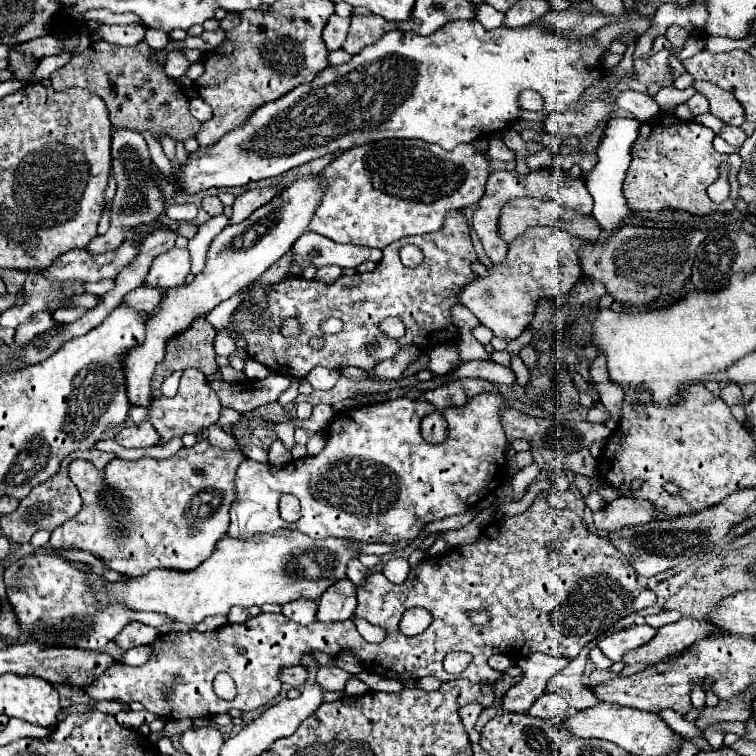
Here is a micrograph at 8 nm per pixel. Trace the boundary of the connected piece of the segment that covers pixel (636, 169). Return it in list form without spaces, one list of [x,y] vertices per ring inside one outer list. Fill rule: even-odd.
[[[660,114],[648,122],[644,122],[640,126],[640,136],[632,146],[632,164],[626,172],[626,180],[624,180],[624,196],[626,202],[630,206],[632,212],[636,210],[664,210],[664,208],[674,208],[674,210],[686,210],[690,214],[698,214],[698,216],[706,216],[712,212],[730,212],[734,208],[734,202],[738,200],[738,170],[740,170],[740,156],[738,154],[718,154],[712,146],[714,140],[714,132],[698,122],[686,122],[686,120],[678,120],[674,114]],[[718,164],[728,164],[730,166],[730,194],[734,194],[732,198],[728,198],[722,204],[714,204],[708,194],[706,188],[710,184],[714,184],[718,180]]]

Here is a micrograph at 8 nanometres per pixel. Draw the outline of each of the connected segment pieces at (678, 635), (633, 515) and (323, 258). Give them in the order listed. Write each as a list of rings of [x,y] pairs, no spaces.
[[[680,618],[674,624],[666,624],[658,628],[658,634],[644,646],[630,650],[624,654],[624,664],[656,664],[666,656],[674,656],[690,646],[694,646],[698,640],[714,634],[714,624],[702,624],[694,618]]]
[[[622,496],[594,514],[594,522],[602,530],[618,530],[622,526],[646,524],[656,518],[656,508],[640,498]]]
[[[306,232],[302,234],[294,246],[292,246],[292,254],[294,254],[294,268],[290,270],[288,276],[300,276],[302,270],[310,264],[314,264],[316,268],[322,266],[336,265],[340,268],[356,268],[366,262],[380,262],[382,258],[382,250],[378,248],[362,248],[362,246],[350,246],[350,244],[336,244],[320,234],[312,234]]]

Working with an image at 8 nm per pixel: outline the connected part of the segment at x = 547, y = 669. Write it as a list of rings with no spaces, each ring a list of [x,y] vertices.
[[[530,654],[518,660],[518,668],[522,670],[522,680],[514,684],[504,700],[502,706],[506,712],[528,712],[532,702],[544,694],[548,680],[568,666],[568,658],[548,656],[548,654]]]

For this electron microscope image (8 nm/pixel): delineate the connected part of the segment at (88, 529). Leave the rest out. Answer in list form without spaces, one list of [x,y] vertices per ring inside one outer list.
[[[200,434],[198,444],[192,448],[182,448],[166,460],[142,458],[136,462],[110,460],[106,466],[106,478],[100,480],[98,472],[90,462],[74,460],[70,464],[70,480],[76,484],[82,496],[82,510],[70,522],[64,522],[52,532],[52,548],[78,548],[88,550],[98,560],[102,560],[110,570],[134,568],[142,576],[152,568],[180,568],[192,570],[200,562],[212,556],[216,542],[226,534],[230,524],[230,504],[234,500],[234,472],[238,462],[244,458],[244,452],[238,450],[220,450],[208,444]]]

